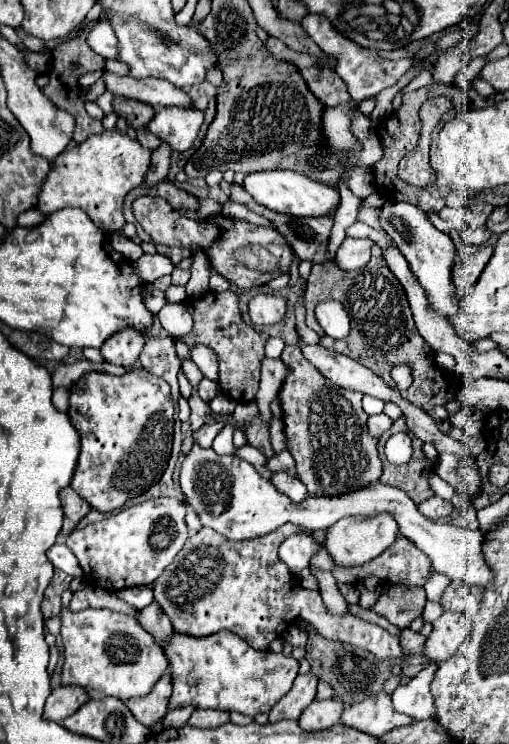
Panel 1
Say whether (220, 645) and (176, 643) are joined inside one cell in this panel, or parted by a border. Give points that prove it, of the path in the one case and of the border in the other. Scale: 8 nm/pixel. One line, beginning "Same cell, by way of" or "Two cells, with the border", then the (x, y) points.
Same cell, by way of (198, 646)

